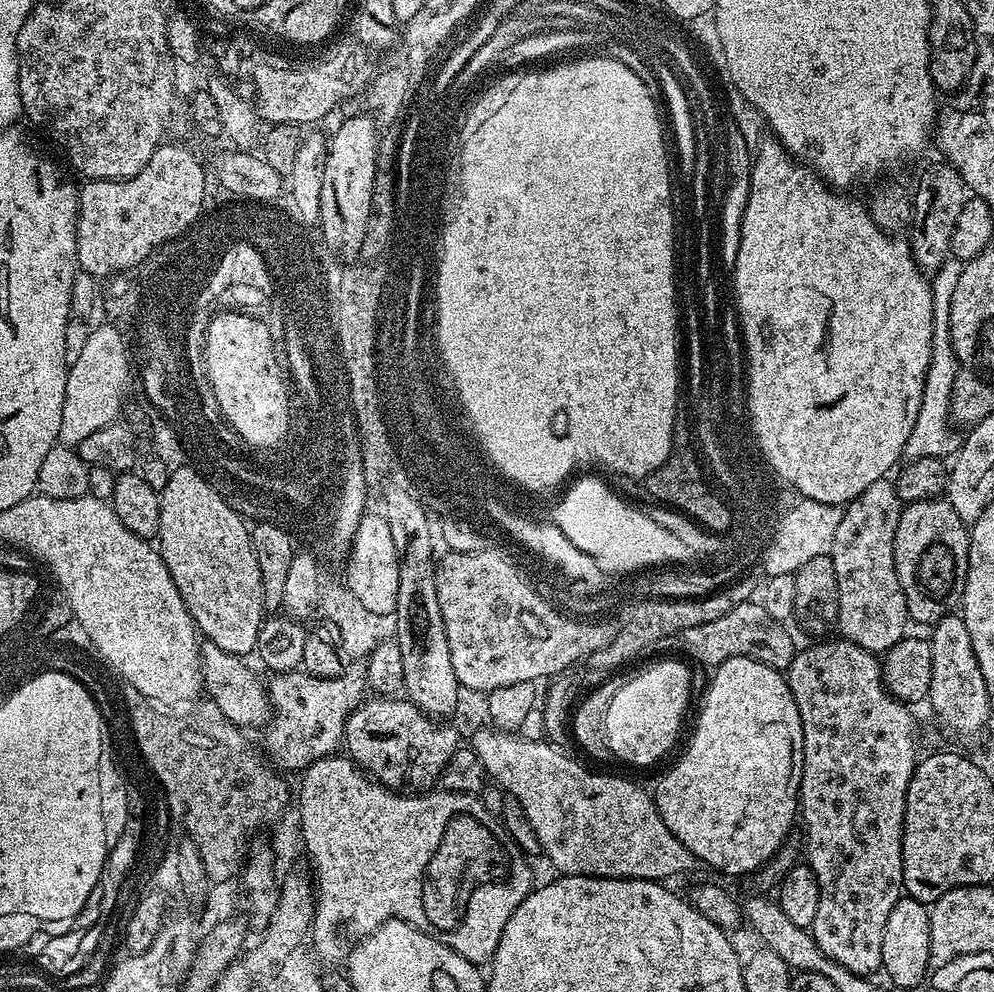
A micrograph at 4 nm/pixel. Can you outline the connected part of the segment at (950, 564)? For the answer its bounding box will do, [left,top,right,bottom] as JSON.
[894,498,970,626]

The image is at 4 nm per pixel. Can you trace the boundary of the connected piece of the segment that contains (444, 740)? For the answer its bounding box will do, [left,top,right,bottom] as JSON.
[342,694,462,794]

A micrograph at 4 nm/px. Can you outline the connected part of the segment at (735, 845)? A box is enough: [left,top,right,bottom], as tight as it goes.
[654,656,804,876]

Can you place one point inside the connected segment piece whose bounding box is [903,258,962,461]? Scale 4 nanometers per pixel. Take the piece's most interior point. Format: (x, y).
(932, 436)

